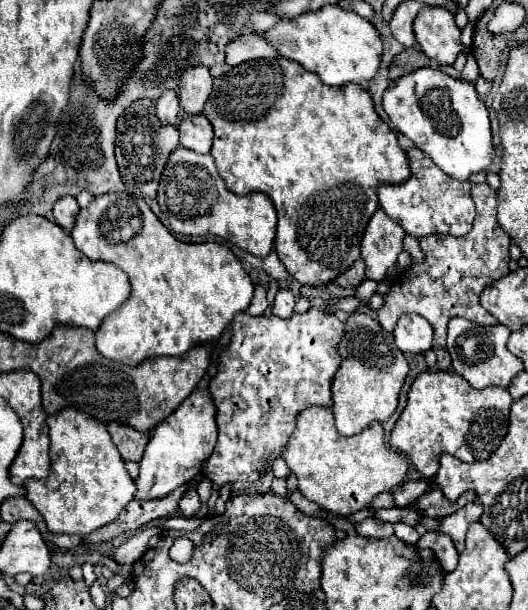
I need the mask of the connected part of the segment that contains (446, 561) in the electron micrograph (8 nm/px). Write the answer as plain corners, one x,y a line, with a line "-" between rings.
431,530
431,532
425,532
425,534
421,536
421,540
419,540
417,546
419,546
419,548
429,548
429,550
433,550
433,554
435,554
435,558
437,558
437,562
441,564
441,568
443,568
445,574
449,574
449,572
453,572
453,570
457,568
459,554
457,554
455,546
451,544
449,536
443,536
441,532

